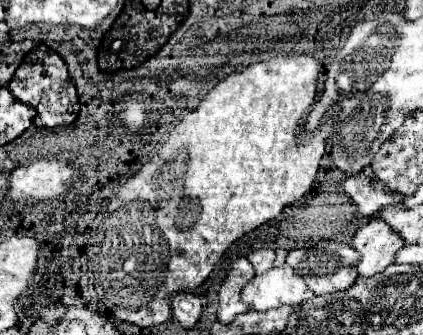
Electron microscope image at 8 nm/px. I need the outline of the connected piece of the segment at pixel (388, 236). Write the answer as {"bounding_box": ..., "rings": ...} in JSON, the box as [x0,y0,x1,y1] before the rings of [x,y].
{"bounding_box":[351,220,403,276],"rings":[[[369,220],[355,232],[351,246],[361,254],[361,260],[355,264],[357,274],[373,276],[393,262],[403,240],[383,220]]]}

